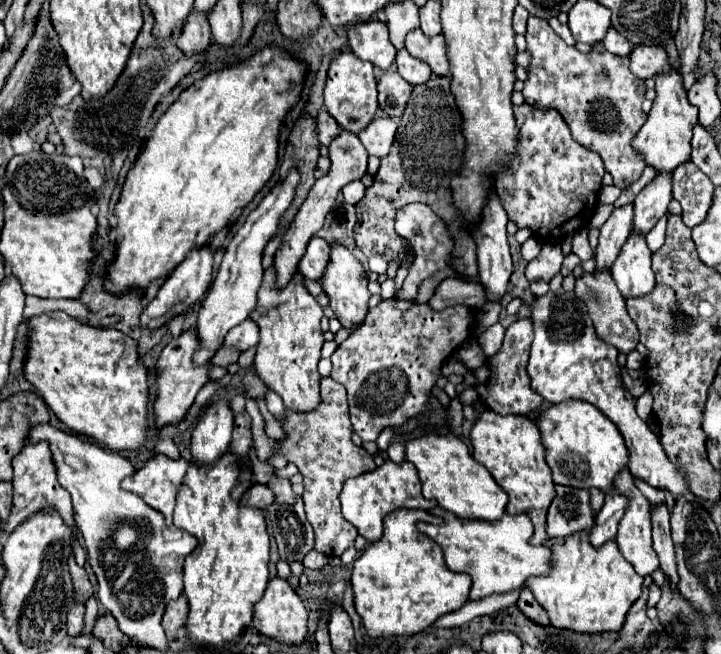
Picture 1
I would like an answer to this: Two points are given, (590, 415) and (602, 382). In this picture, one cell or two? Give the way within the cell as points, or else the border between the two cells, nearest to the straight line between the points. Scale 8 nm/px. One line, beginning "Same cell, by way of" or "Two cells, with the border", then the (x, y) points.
Two cells, with the border (552, 404), (576, 399), (596, 406), (606, 418), (609, 418), (616, 425), (626, 443), (626, 448), (628, 449), (627, 469)

